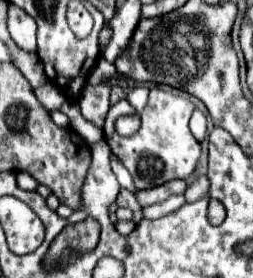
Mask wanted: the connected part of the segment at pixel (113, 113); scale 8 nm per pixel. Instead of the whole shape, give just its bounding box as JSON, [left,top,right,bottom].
[104,88,202,190]

